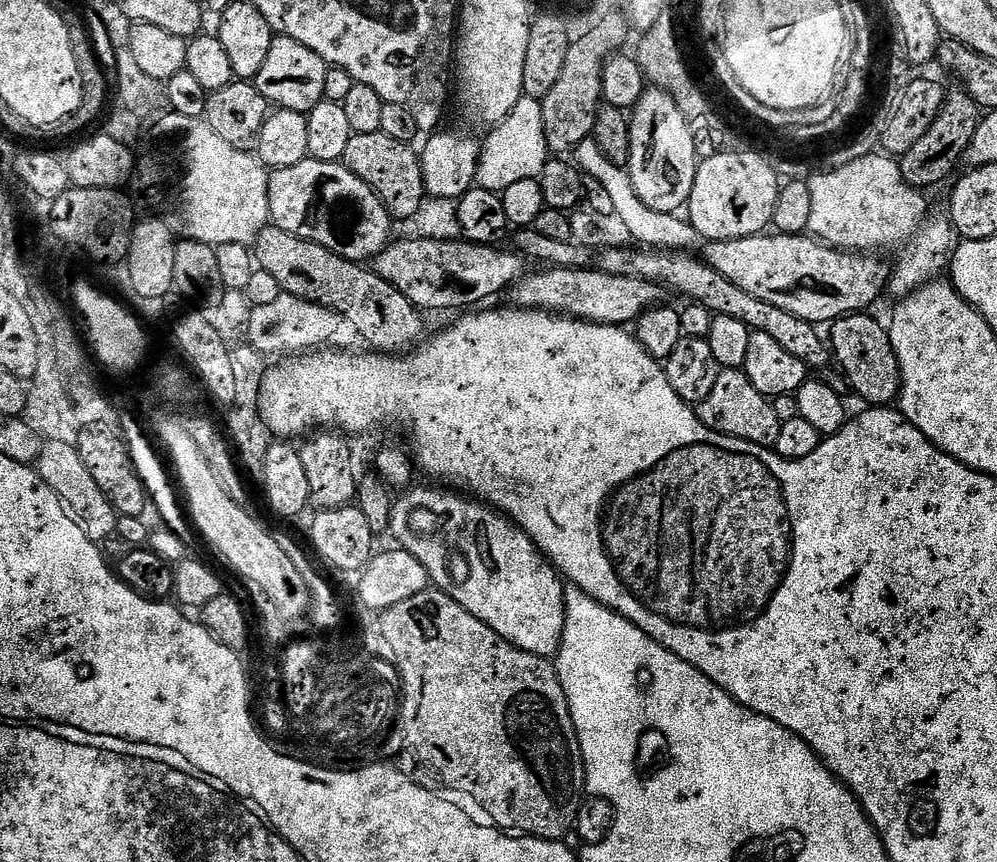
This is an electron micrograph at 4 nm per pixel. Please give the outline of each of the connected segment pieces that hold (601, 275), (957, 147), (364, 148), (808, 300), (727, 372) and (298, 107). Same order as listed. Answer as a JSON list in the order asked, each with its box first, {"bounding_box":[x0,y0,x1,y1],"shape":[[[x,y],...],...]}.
[{"bounding_box":[511,267,662,326],"shape":[[[549,267],[546,272],[536,272],[525,275],[511,289],[511,303],[517,308],[530,308],[541,312],[550,312],[561,316],[571,316],[573,320],[588,320],[592,324],[614,324],[628,326],[628,323],[636,322],[649,309],[655,309],[661,302],[662,288],[652,281],[644,281],[640,277],[615,276],[599,270],[589,268],[558,268]]]},{"bounding_box":[898,86,981,190],"shape":[[[956,86],[953,92],[949,91],[940,115],[928,127],[926,134],[922,134],[922,138],[918,138],[918,142],[914,142],[914,146],[910,146],[910,150],[899,157],[898,163],[905,182],[919,190],[927,190],[942,183],[955,170],[956,163],[967,157],[974,130],[978,130],[981,119],[980,105],[974,102],[974,98],[970,98],[963,87]]]},{"bounding_box":[342,131,426,221],"shape":[[[381,131],[358,133],[352,135],[350,142],[346,142],[346,154],[342,161],[344,167],[362,178],[362,182],[366,182],[366,186],[374,190],[374,194],[386,206],[388,215],[397,221],[411,221],[419,214],[426,201],[424,175],[420,169],[417,149],[414,148],[411,143],[395,141]]]},{"bounding_box":[702,234,889,326],"shape":[[[761,234],[737,240],[714,240],[705,243],[702,259],[718,274],[722,274],[723,278],[738,286],[739,290],[744,290],[746,294],[753,295],[754,298],[768,302],[771,306],[796,315],[798,318],[804,319],[806,323],[815,326],[822,326],[822,324],[828,326],[844,316],[863,313],[865,310],[871,309],[871,304],[879,298],[880,291],[885,291],[886,285],[889,283],[889,269],[884,269],[878,261],[871,260],[873,258],[871,255],[837,250],[808,234],[768,235]]]},{"bounding_box":[698,368,782,448],"shape":[[[725,368],[717,374],[714,388],[698,404],[700,420],[710,430],[721,432],[723,436],[733,436],[751,444],[772,448],[779,436],[782,416],[776,413],[771,399],[762,395],[750,382],[750,378],[739,368]]]},{"bounding_box":[254,36,329,114],"shape":[[[276,36],[270,46],[270,54],[266,54],[266,62],[262,62],[262,70],[258,70],[254,83],[259,92],[268,99],[269,105],[307,114],[324,99],[329,67],[318,54],[314,54],[314,50],[306,50],[302,42]]]}]

